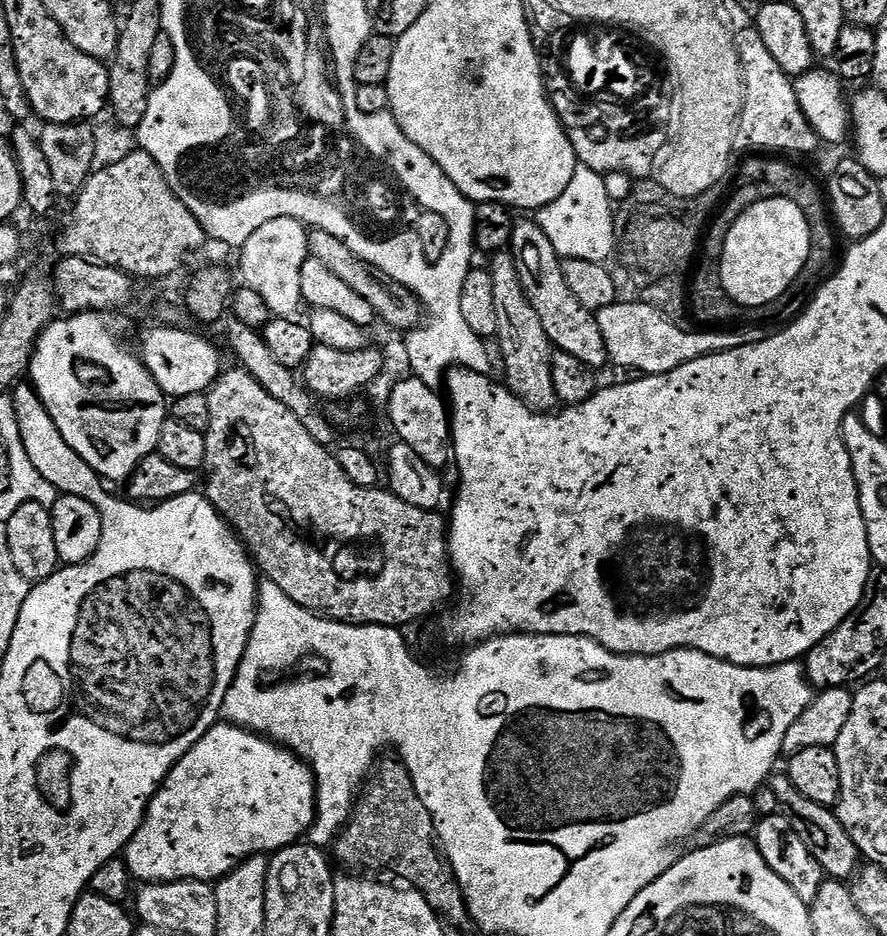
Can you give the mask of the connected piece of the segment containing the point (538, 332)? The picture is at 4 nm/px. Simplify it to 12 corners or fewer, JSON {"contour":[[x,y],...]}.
{"contour":[[511,251],[487,271],[509,390],[535,412],[558,404],[554,349]]}

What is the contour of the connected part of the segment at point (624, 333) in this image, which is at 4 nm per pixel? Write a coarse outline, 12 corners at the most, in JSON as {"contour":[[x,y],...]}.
{"contour":[[654,306],[596,313],[609,361],[666,374],[761,333],[687,332]]}

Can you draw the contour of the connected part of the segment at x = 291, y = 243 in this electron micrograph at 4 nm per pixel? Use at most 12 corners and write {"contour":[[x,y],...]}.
{"contour":[[294,218],[258,226],[238,272],[273,317],[302,308],[309,229]]}

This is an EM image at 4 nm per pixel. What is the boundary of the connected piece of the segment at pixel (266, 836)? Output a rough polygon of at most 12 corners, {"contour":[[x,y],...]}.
{"contour":[[217,722],[126,849],[144,884],[218,882],[303,841],[316,776]]}

